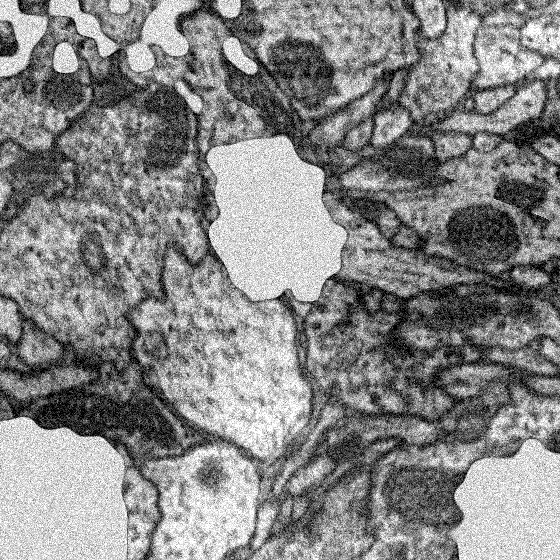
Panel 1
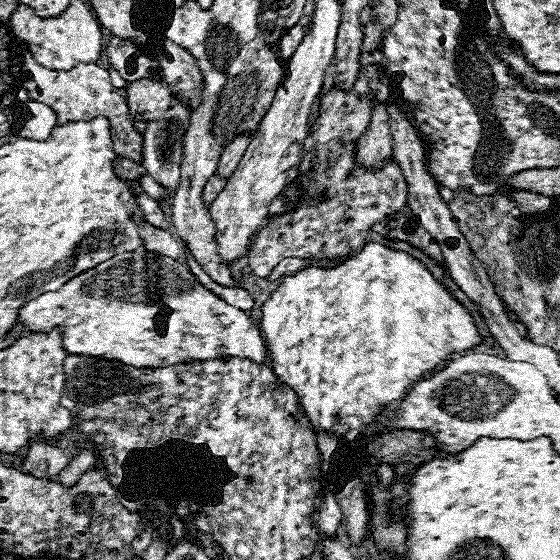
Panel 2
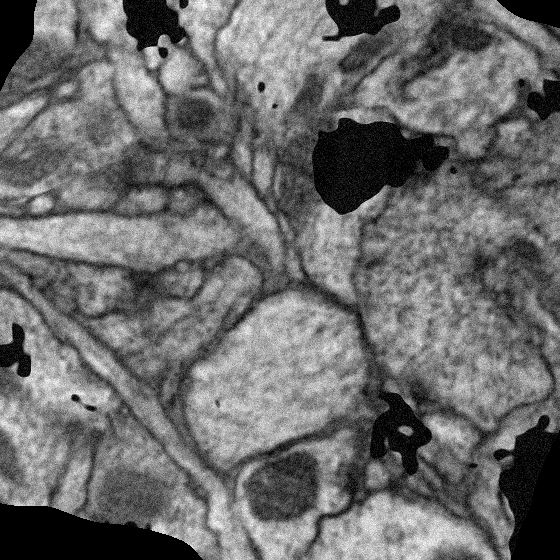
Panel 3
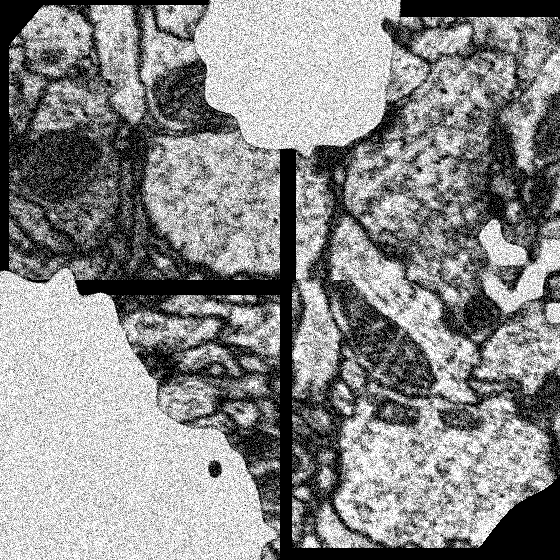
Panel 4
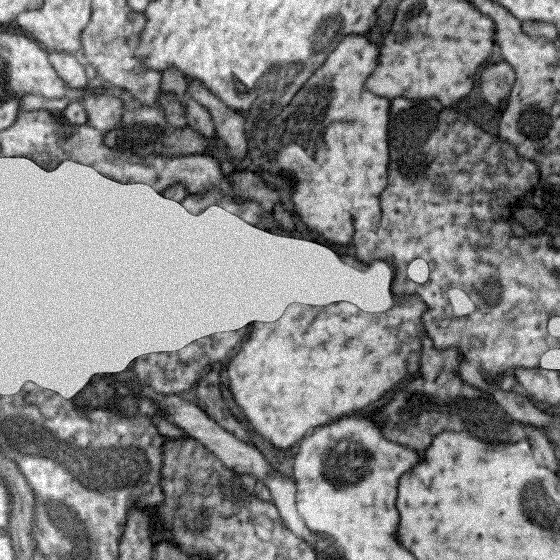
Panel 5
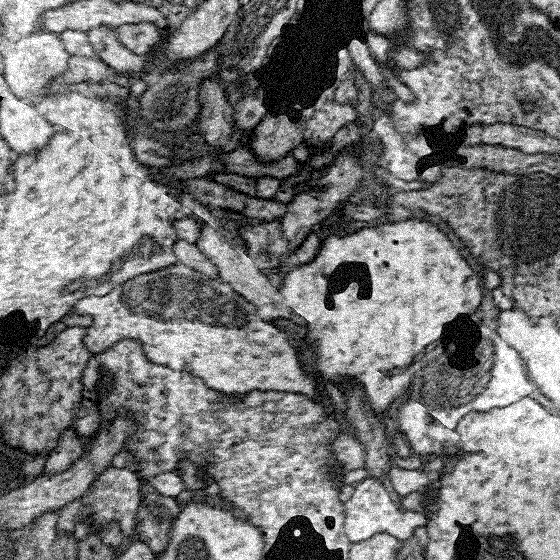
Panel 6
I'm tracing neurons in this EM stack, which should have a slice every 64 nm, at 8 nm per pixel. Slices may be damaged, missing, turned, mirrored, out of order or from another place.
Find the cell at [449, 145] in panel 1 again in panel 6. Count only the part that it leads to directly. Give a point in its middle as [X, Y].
[103, 39]

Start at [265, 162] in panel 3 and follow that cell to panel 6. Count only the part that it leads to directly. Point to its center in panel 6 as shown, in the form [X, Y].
[191, 254]

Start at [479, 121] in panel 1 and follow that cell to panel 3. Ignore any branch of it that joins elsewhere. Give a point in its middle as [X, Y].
[106, 10]

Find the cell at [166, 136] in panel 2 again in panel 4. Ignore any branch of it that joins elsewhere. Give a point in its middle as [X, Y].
[274, 485]

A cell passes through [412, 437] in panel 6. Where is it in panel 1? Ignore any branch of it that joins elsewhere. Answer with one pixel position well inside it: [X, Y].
[212, 498]

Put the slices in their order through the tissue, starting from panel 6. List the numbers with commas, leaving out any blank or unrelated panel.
6, 4, 3, 2, 5, 1

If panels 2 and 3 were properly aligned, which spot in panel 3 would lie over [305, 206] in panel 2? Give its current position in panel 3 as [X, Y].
[179, 297]

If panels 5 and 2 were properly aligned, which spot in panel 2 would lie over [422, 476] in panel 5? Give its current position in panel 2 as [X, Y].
[473, 457]

